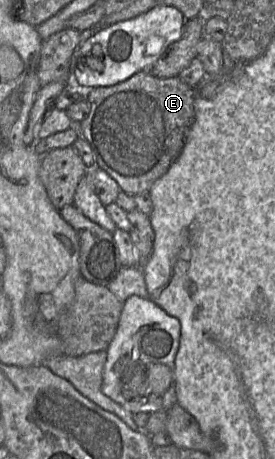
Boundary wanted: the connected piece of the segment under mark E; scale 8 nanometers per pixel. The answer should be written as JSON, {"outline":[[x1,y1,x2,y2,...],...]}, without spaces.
{"outline":[[149,70,140,71,113,86,84,90,90,104,90,113,77,126,80,136,92,147,96,164,106,171,121,190,136,195,148,192,156,180,163,176,181,154,188,133,195,120,195,98,198,87,192,87,179,77,158,78]]}

